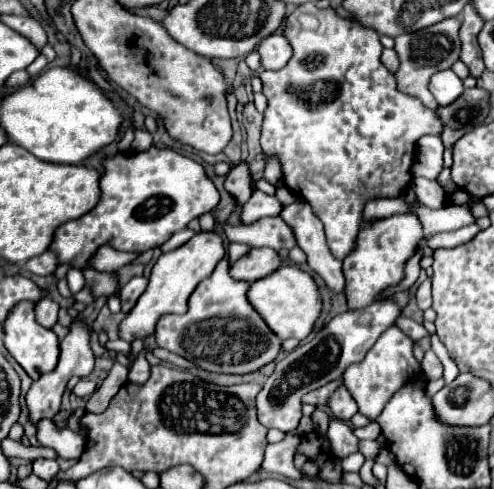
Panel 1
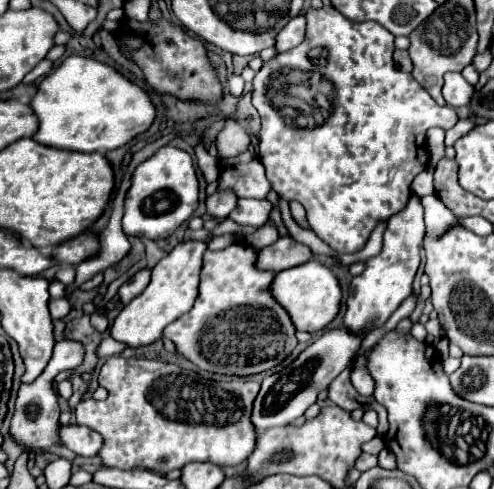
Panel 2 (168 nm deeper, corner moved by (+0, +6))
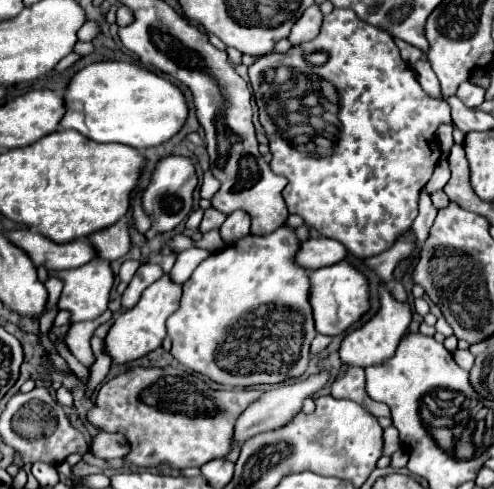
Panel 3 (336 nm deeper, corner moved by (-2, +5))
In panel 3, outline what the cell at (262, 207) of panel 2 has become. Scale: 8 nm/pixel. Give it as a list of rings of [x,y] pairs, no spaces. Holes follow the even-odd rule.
[[[236,210],[226,218],[226,222],[220,228],[220,234],[226,244],[234,244],[240,238],[244,238],[248,230],[250,230],[250,214],[244,210]]]

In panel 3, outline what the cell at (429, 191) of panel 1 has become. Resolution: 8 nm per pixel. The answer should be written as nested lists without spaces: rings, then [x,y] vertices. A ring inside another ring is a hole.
[[[442,158],[438,164],[436,164],[436,170],[432,174],[432,178],[428,180],[428,184],[424,186],[424,190],[428,194],[436,192],[436,190],[442,190],[442,186],[446,186],[446,182],[450,180],[450,168],[448,168],[448,162]]]

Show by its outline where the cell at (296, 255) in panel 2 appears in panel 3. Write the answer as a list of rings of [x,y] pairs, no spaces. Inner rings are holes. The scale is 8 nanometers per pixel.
[[[320,238],[320,240],[300,242],[294,262],[298,266],[314,270],[314,268],[336,264],[336,262],[344,260],[346,256],[348,256],[348,250],[342,244],[338,244],[336,240],[330,240],[330,238]]]

